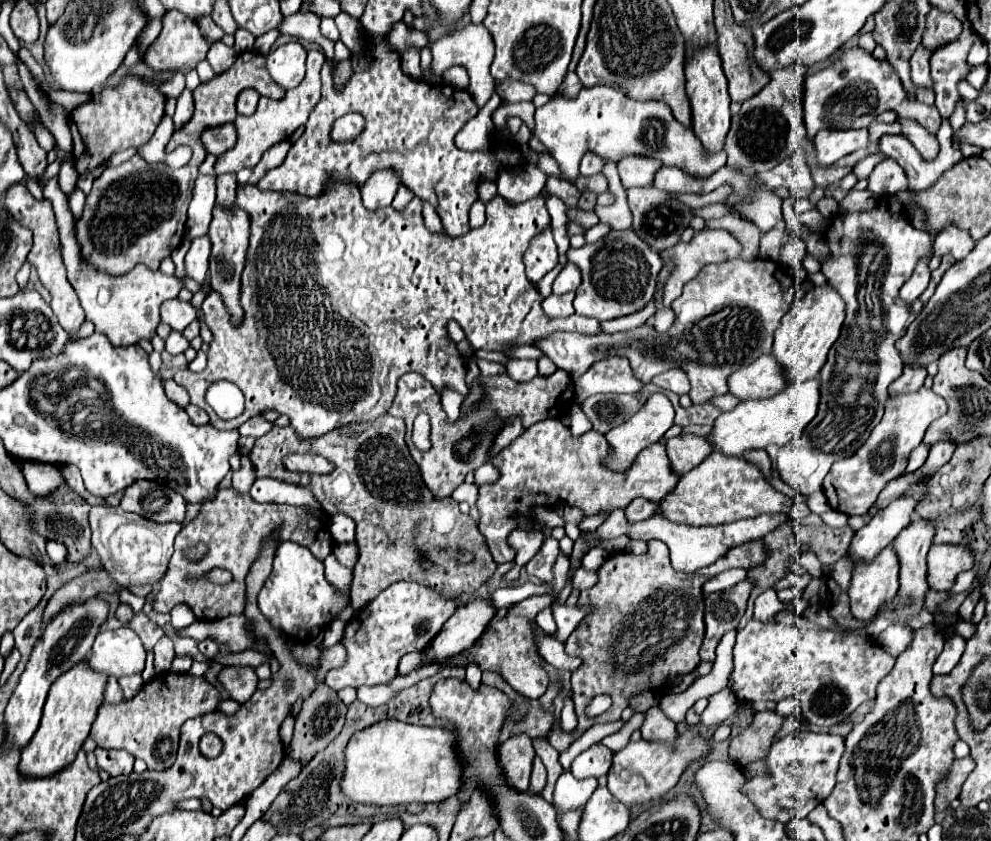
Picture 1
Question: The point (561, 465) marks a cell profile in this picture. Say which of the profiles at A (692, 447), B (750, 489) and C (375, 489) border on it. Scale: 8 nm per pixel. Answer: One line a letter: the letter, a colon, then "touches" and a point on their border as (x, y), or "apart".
A: touches (670, 463)
B: touches (669, 492)
C: touches (486, 544)

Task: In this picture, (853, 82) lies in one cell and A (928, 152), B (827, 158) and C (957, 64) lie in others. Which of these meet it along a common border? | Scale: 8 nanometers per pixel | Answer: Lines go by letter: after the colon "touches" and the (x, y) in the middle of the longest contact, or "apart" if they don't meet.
A: touches (919, 123)
B: touches (838, 129)
C: touches (938, 110)

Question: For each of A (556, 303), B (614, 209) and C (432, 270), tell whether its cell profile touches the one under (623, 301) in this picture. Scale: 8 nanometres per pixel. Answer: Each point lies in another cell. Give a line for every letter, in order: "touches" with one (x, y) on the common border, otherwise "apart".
A: touches (573, 304)
B: touches (621, 229)
C: touches (589, 316)

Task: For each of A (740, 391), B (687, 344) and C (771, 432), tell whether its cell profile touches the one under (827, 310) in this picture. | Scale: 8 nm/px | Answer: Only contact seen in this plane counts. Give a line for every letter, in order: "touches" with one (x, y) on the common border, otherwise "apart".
A: touches (779, 367)
B: touches (779, 326)
C: touches (802, 381)

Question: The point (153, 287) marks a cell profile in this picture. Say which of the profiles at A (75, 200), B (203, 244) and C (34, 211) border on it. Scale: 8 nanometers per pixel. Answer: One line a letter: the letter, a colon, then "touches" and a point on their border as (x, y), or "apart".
A: touches (69, 208)
B: touches (194, 279)
C: touches (62, 258)

